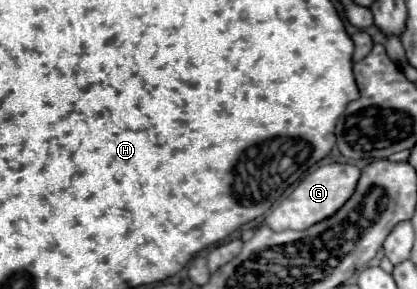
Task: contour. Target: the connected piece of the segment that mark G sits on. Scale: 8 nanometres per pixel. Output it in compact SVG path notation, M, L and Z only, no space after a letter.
M325 164L313 168L295 185L290 194L283 192L271 206L271 213L265 218L267 226L271 226L273 230L307 230L315 222L329 218L353 194L359 174L361 170L353 164Z

